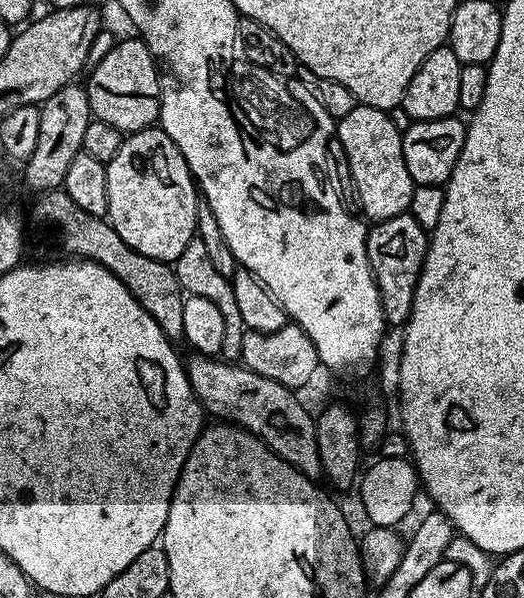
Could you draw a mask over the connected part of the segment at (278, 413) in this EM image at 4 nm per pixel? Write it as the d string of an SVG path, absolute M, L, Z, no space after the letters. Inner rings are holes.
M194 353L190 360L185 360L184 366L203 412L210 414L211 411L219 420L249 431L268 449L288 461L288 465L304 472L310 479L318 481L323 478L315 416L306 412L305 405L294 396L297 394L291 388L280 385L280 381L260 377L260 373L252 373L237 362L223 361L218 357L213 359L210 353Z

